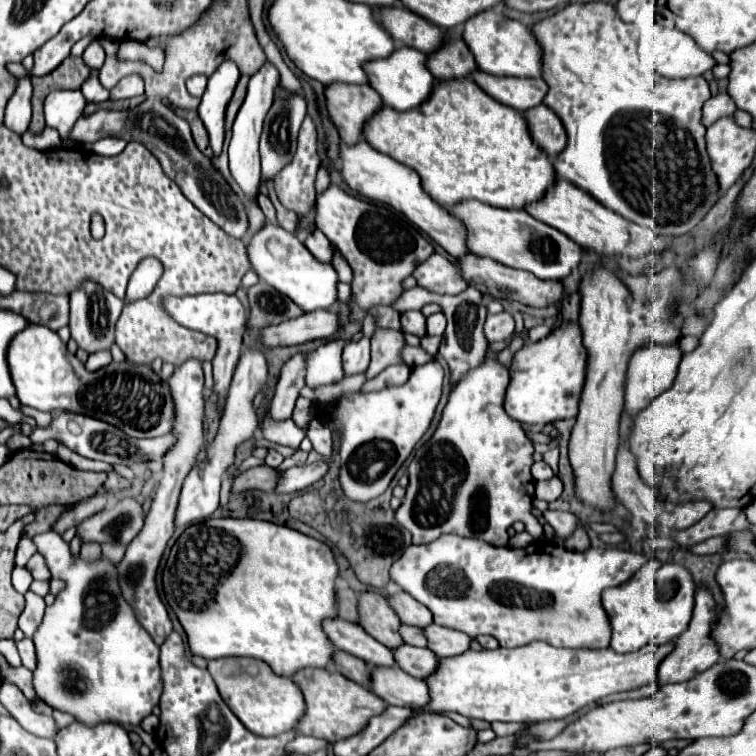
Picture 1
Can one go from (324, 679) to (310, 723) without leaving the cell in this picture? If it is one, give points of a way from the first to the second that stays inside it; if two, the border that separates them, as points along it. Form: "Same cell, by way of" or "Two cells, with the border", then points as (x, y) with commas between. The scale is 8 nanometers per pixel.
Same cell, by way of (317, 701)

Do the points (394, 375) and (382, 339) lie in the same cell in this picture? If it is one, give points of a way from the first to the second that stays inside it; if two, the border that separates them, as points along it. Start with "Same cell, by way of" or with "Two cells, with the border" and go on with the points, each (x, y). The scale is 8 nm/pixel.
Two cells, with the border (368, 379), (375, 378), (375, 376), (378, 376), (383, 370), (385, 370), (385, 368), (388, 368), (390, 365), (404, 363)

